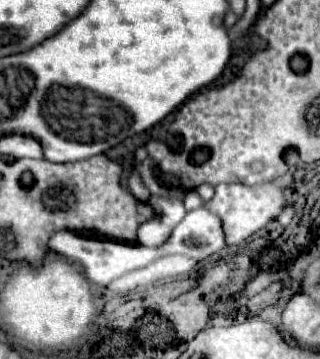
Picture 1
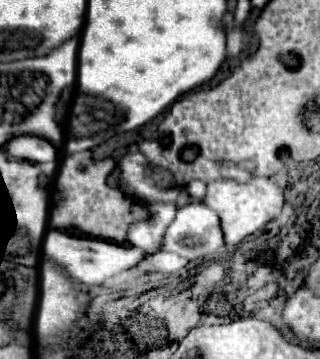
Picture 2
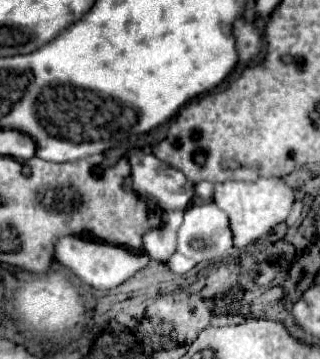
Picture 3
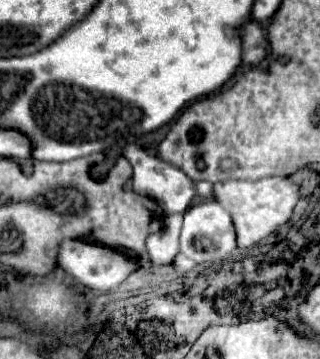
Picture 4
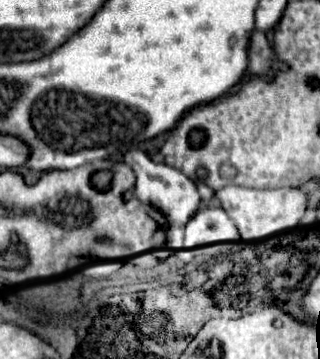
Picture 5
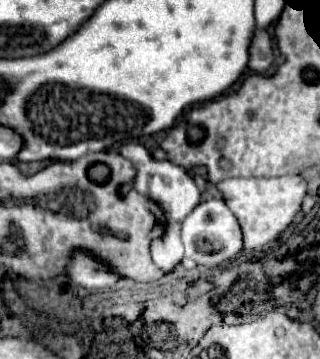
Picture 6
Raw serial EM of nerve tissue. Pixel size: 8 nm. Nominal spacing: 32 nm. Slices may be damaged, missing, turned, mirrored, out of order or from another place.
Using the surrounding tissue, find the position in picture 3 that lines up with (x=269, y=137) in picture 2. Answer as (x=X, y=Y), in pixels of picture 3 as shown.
(x=277, y=139)

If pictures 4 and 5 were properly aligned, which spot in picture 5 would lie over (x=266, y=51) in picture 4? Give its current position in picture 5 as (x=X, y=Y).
(x=268, y=58)

